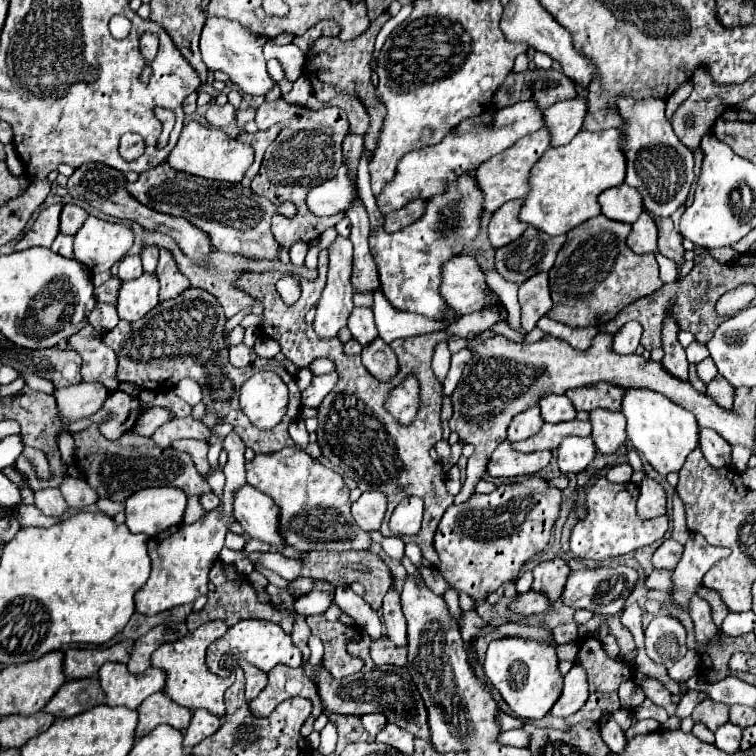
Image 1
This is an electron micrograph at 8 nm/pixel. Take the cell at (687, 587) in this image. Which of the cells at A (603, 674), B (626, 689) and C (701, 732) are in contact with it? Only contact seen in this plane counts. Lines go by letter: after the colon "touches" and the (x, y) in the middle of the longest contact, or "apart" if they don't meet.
A: apart
B: apart
C: apart

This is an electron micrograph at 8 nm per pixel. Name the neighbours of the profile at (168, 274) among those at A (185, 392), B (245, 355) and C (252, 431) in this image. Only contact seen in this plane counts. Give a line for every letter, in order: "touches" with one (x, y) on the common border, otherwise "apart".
A: apart
B: apart
C: touches (175, 296)

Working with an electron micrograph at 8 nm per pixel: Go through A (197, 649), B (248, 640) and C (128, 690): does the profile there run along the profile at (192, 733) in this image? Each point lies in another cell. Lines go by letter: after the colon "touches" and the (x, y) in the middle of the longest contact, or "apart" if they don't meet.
A: touches (209, 711)
B: apart
C: apart

